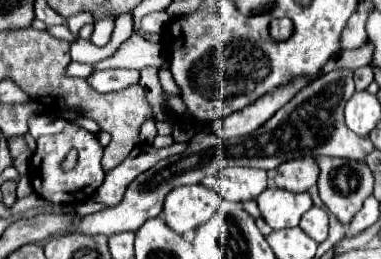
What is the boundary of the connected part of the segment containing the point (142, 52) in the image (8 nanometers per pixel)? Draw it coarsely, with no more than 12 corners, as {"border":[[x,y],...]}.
{"border":[[133,34],[113,56],[95,70],[163,64],[161,44]]}

